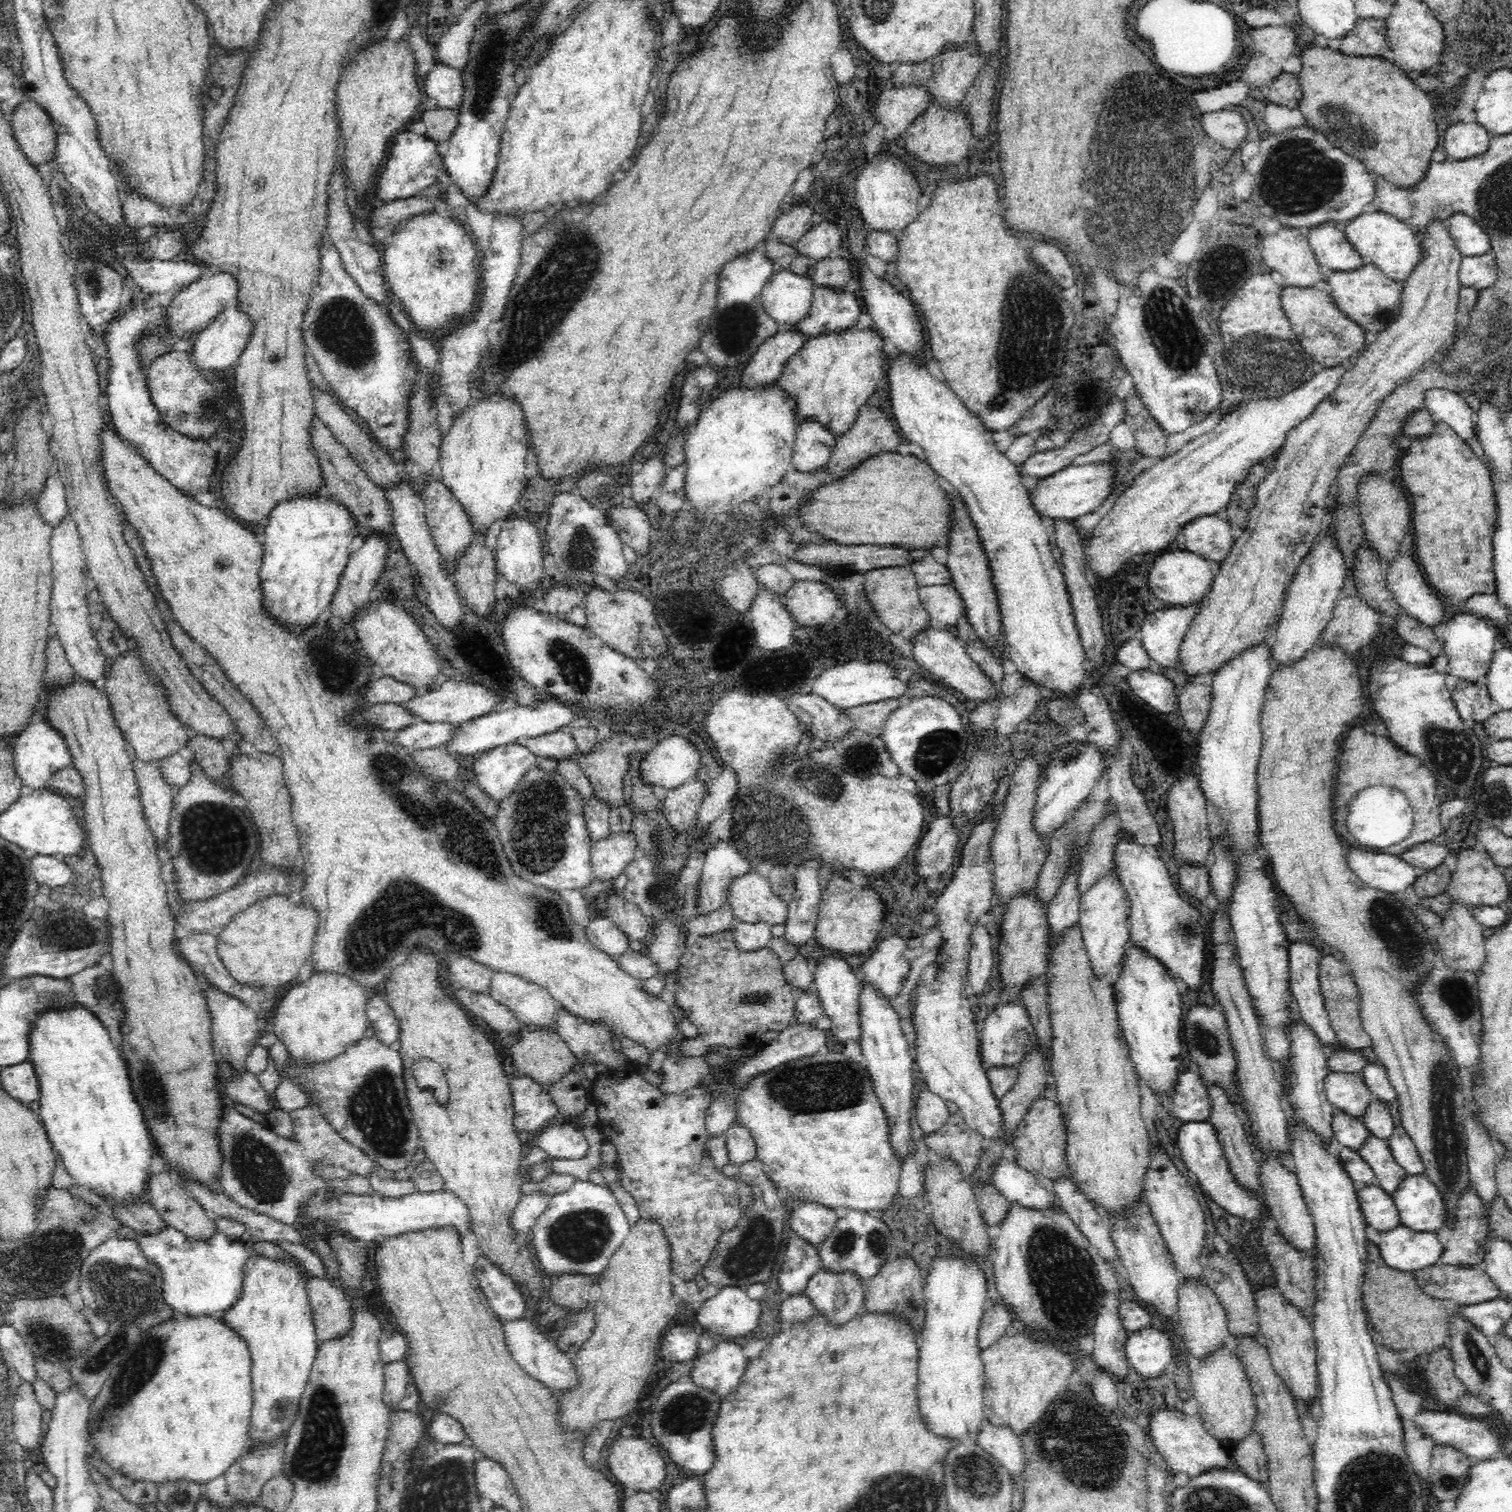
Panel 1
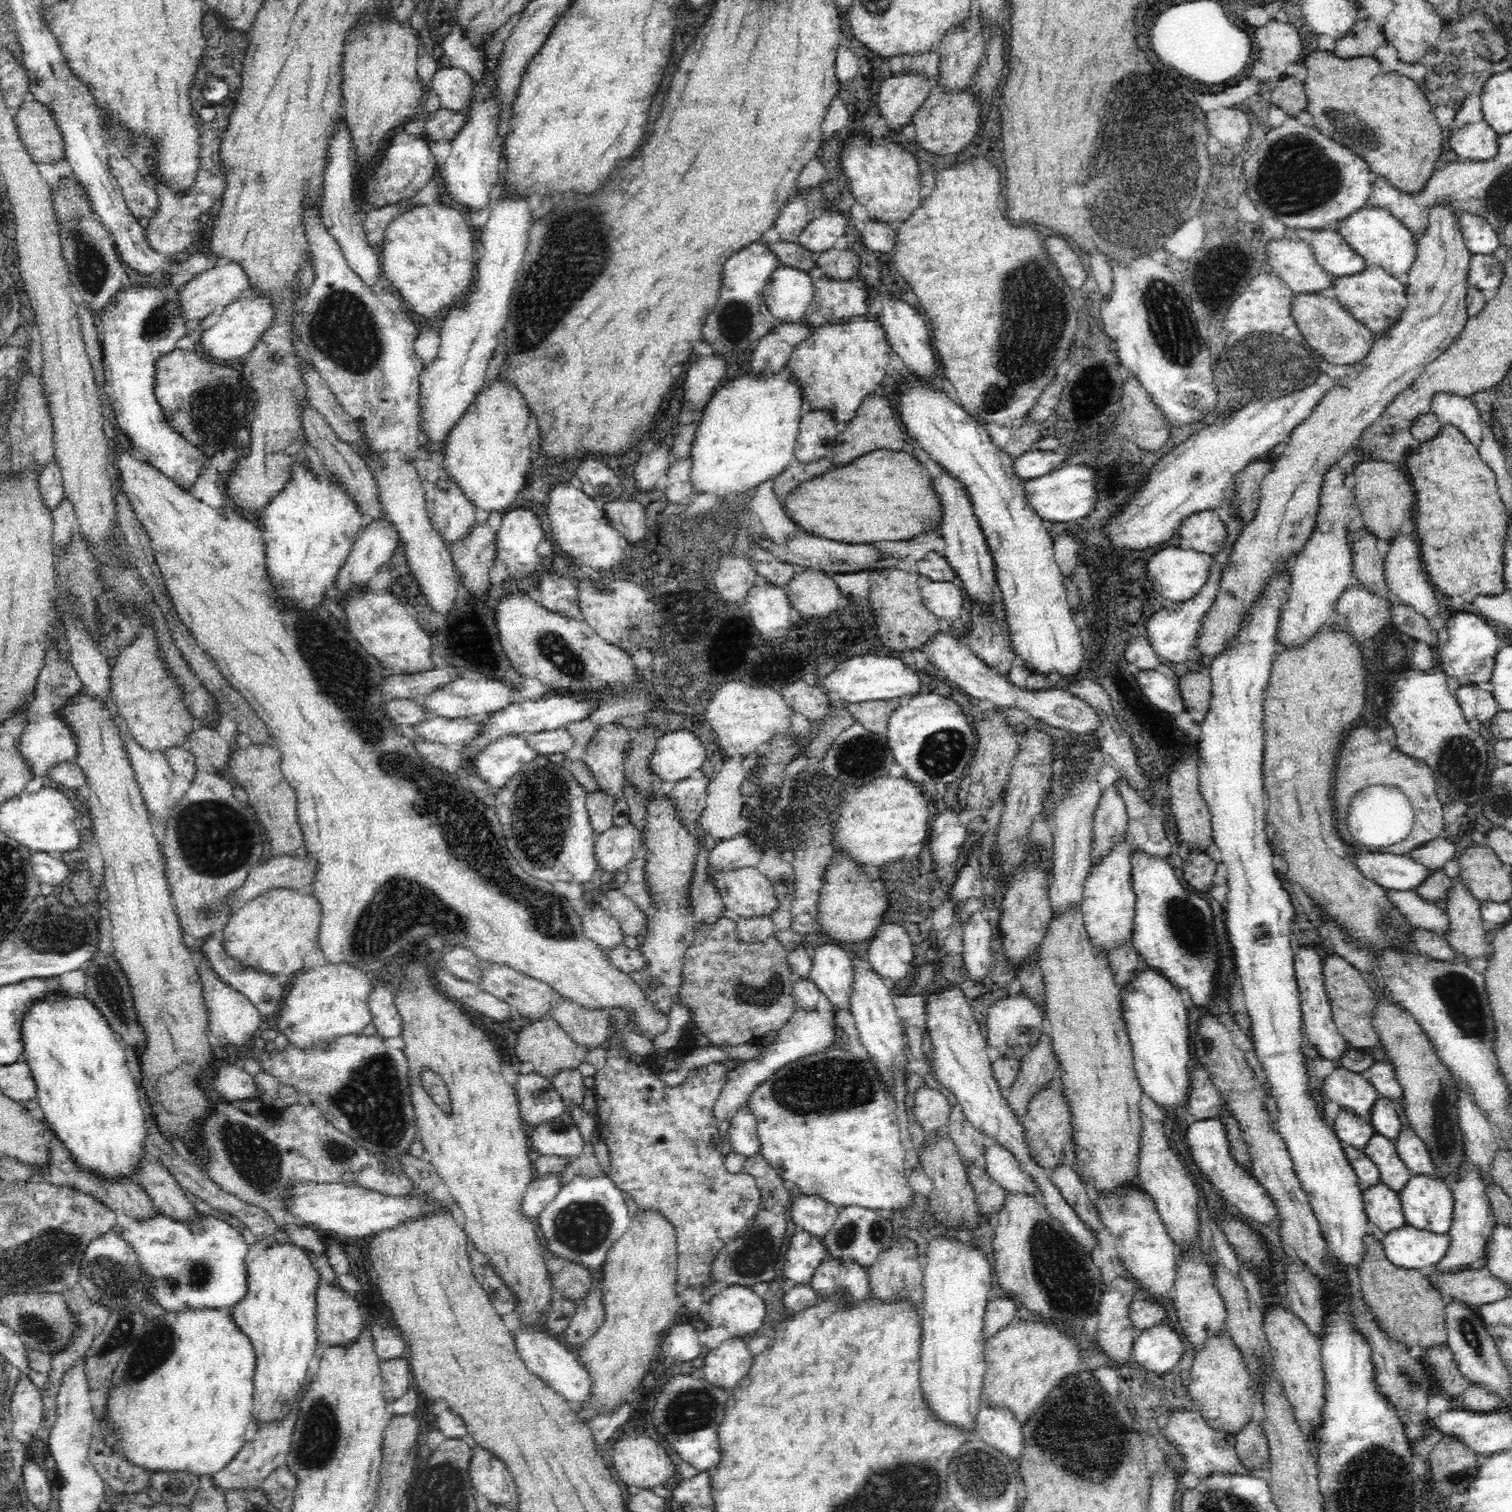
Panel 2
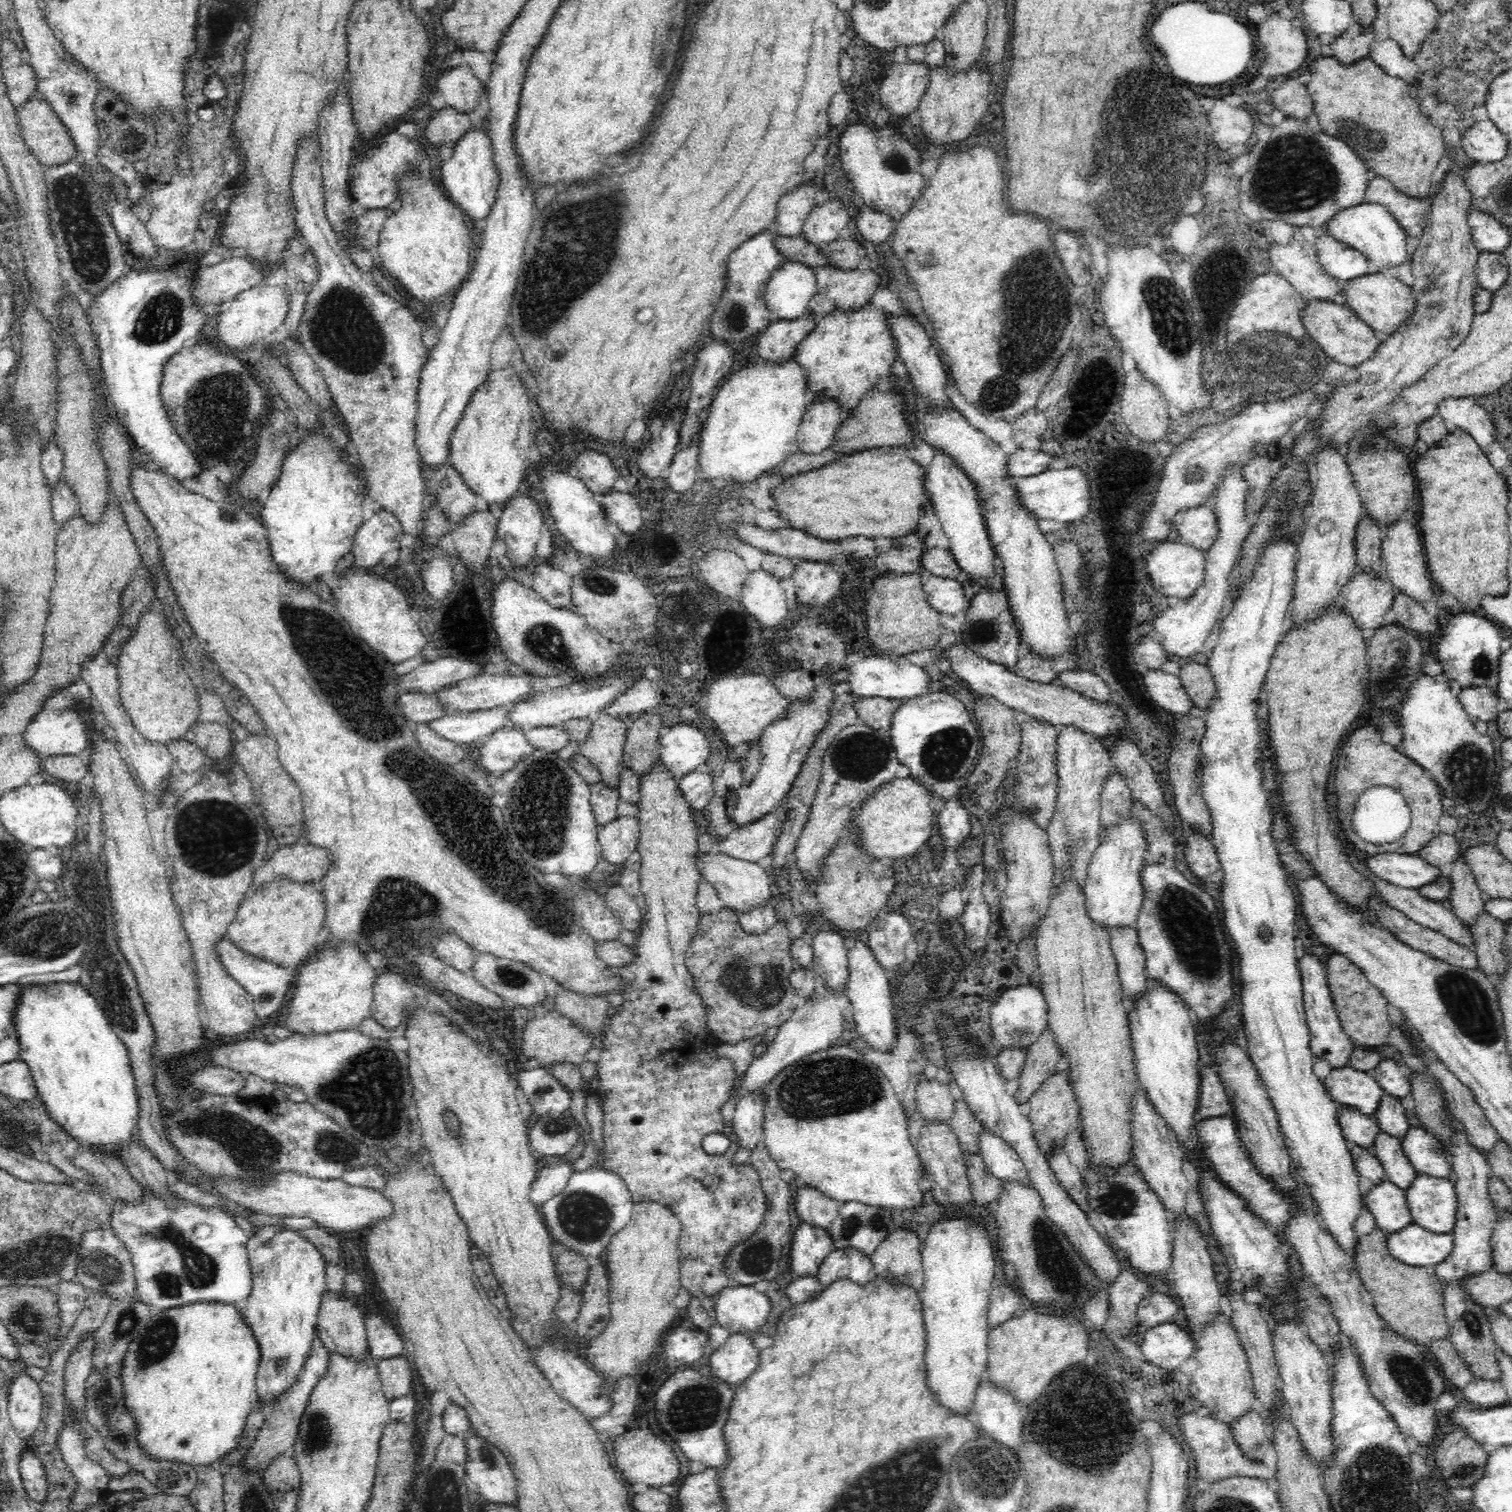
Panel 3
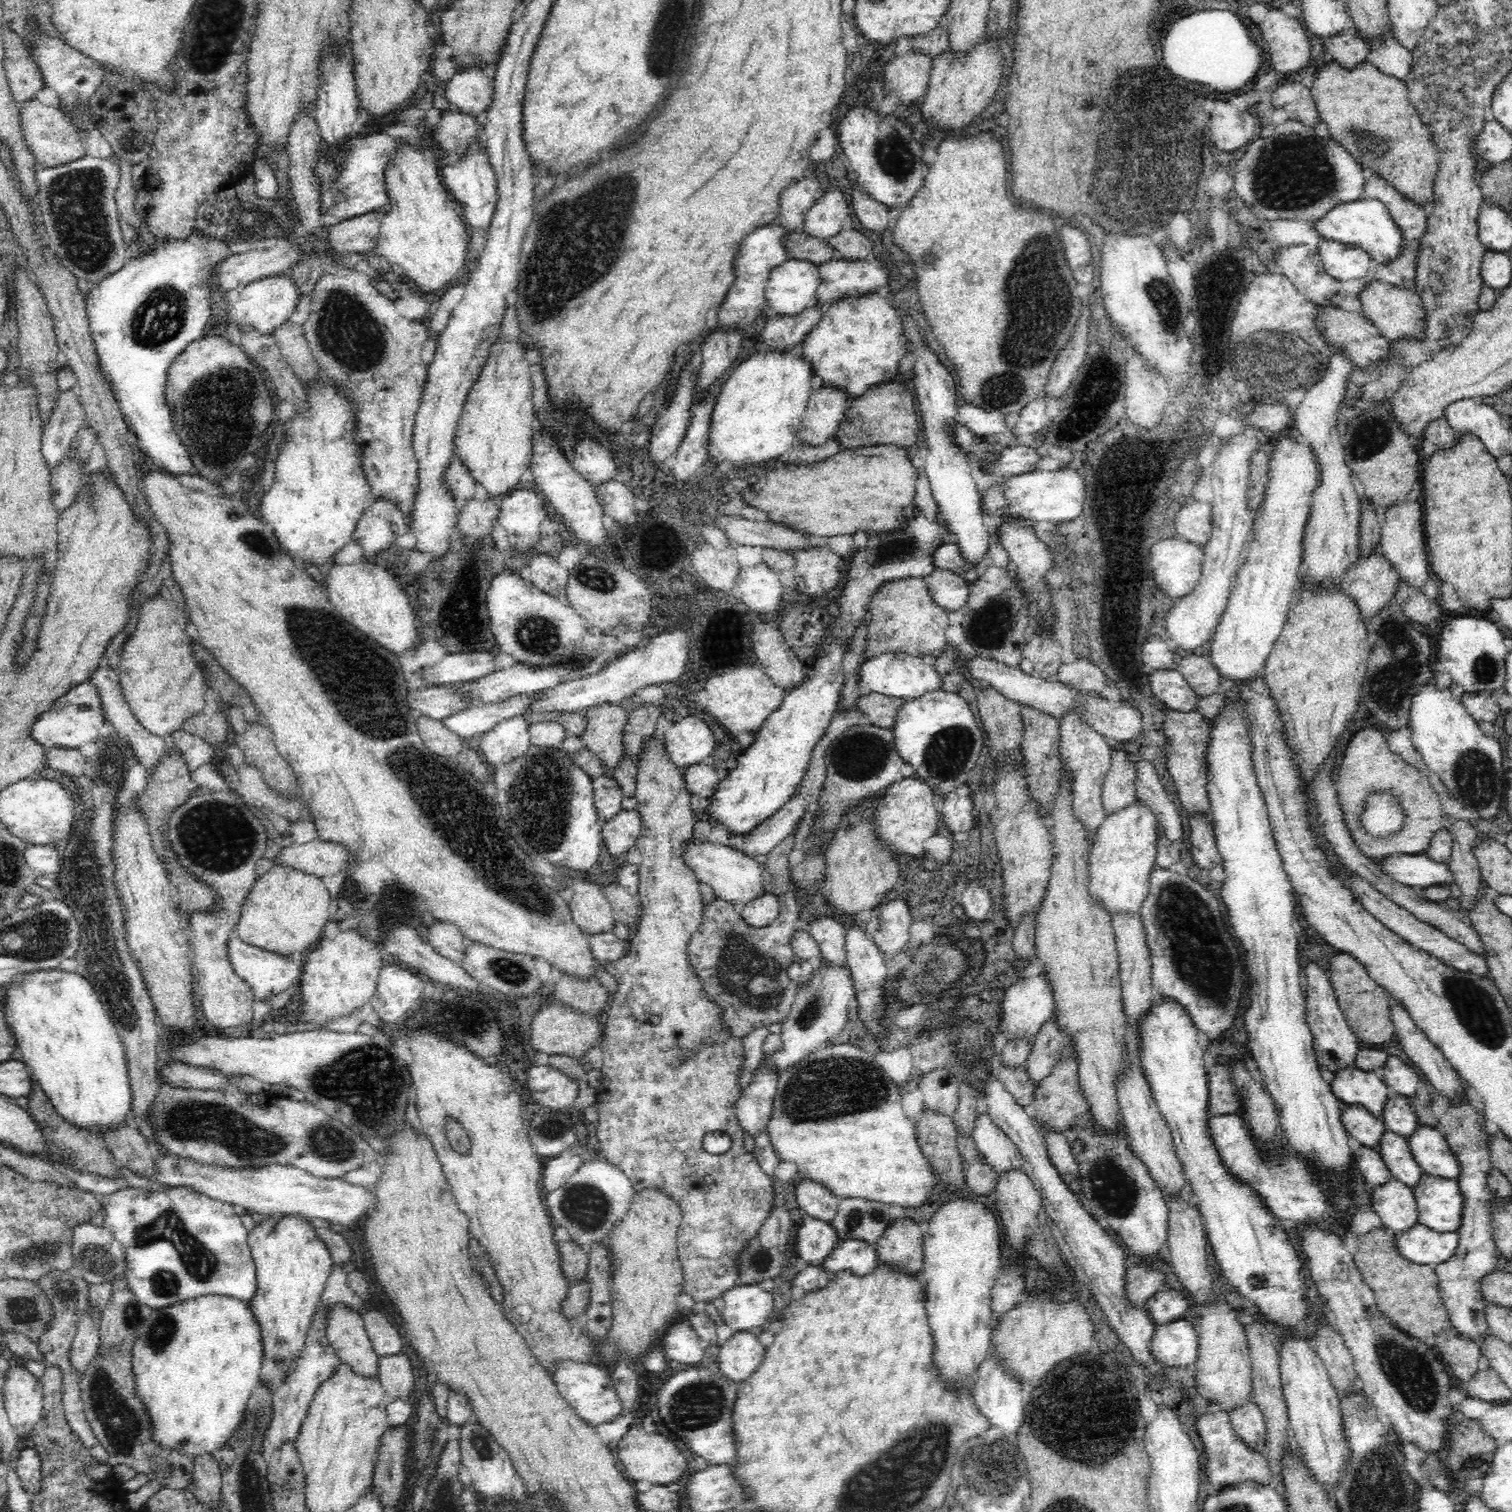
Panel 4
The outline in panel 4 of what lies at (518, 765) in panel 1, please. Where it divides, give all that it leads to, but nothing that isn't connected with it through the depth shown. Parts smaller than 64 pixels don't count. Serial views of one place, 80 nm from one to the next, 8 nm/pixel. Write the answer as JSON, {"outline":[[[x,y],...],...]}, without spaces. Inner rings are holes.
{"outline":[[[514,715],[502,719],[482,734],[479,750],[492,769],[528,750],[531,745],[529,725],[526,715]]]}

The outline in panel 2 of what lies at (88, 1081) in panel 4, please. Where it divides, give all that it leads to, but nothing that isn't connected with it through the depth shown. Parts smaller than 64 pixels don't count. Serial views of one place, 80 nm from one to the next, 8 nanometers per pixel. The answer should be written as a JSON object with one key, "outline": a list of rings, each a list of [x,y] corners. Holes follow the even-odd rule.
{"outline":[[[52,991],[48,996],[33,1000],[23,1012],[21,1020],[21,1043],[23,1044],[22,1060],[29,1064],[32,1076],[34,1077],[37,1086],[37,1102],[42,1108],[46,1121],[50,1123],[50,1129],[54,1133],[58,1134],[58,1137],[72,1150],[76,1161],[84,1167],[84,1169],[90,1169],[90,1171],[96,1171],[104,1177],[119,1177],[120,1175],[126,1175],[132,1179],[132,1181],[138,1183],[133,1176],[133,1172],[139,1158],[144,1153],[144,1121],[145,1121],[145,1109],[143,1100],[146,1097],[142,1085],[134,1081],[130,1070],[128,1069],[128,1060],[126,1059],[126,1048],[114,1037],[114,1029],[110,1026],[108,1019],[102,1015],[102,1012],[86,997],[71,996],[68,991]]]}

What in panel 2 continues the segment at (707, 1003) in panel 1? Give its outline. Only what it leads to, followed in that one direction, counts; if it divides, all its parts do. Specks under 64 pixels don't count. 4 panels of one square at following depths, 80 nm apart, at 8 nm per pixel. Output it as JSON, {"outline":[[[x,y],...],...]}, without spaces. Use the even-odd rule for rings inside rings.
{"outline":[[[720,915],[713,923],[698,922],[695,928],[695,940],[685,952],[682,966],[681,998],[690,1006],[690,1012],[695,1015],[693,1022],[700,1032],[710,1040],[710,1044],[740,1044],[754,1043],[764,1037],[769,1030],[782,1028],[795,1012],[795,1000],[792,983],[797,974],[792,972],[788,962],[789,954],[780,938],[770,934],[766,940],[742,940],[734,920]]]}

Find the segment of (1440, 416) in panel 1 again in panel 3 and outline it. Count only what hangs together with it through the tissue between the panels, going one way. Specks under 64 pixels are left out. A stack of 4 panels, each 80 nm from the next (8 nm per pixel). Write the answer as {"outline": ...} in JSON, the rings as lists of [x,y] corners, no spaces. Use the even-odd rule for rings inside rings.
{"outline":[[[1474,398],[1447,399],[1439,408],[1439,416],[1450,432],[1467,432],[1484,451],[1498,440],[1494,418],[1484,406],[1474,404]]]}

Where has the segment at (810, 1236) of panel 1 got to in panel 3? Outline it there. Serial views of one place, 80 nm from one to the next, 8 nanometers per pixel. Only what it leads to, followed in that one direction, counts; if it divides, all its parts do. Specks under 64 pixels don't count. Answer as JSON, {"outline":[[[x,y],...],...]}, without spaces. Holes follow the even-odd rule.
{"outline":[[[798,1185],[794,1209],[798,1218],[822,1228],[830,1228],[837,1217],[840,1202],[830,1198],[814,1185]]]}

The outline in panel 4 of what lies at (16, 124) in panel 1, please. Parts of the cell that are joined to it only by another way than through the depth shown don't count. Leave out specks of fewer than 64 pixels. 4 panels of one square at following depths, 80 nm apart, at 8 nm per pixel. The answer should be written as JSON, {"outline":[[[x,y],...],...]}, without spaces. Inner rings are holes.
{"outline":[[[34,99],[26,101],[20,109],[22,141],[27,144],[36,164],[52,168],[76,162],[87,155],[83,132],[60,106],[54,108]]]}

